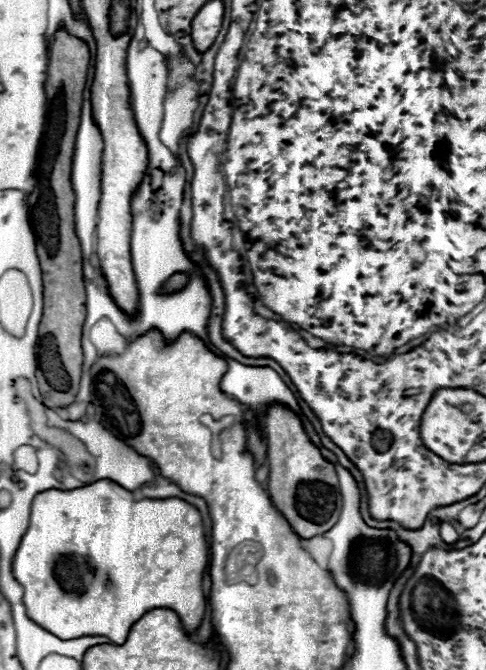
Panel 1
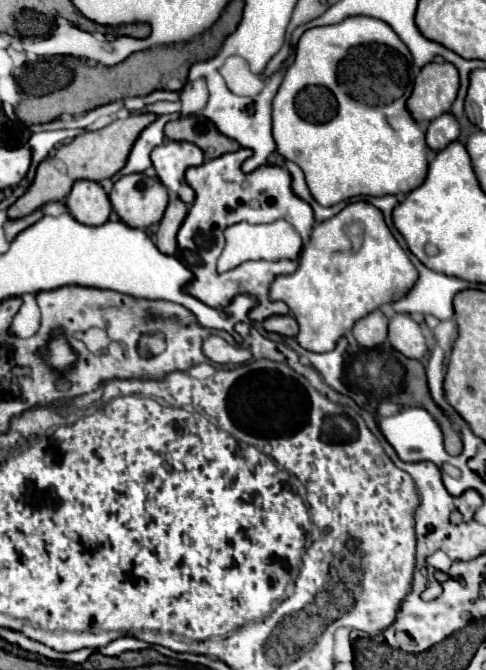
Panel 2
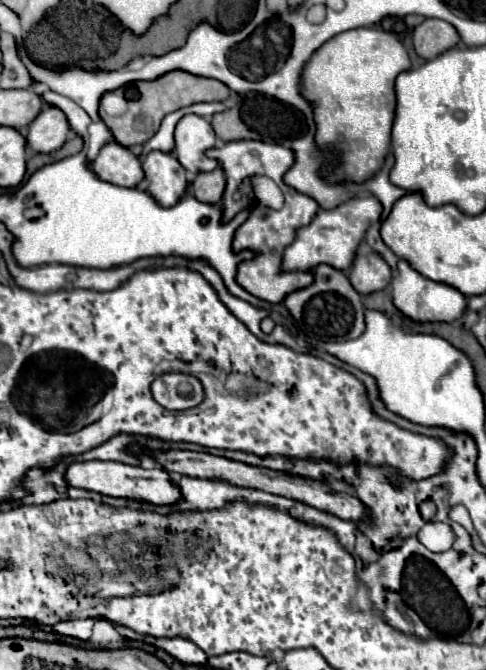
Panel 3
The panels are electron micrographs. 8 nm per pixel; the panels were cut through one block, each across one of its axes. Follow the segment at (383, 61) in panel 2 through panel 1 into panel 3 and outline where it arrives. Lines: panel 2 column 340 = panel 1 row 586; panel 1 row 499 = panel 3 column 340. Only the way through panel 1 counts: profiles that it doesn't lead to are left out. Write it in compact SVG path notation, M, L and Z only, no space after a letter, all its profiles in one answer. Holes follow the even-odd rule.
M356 28L342 32L340 36L334 36L320 52L314 52L312 60L304 68L304 96L314 104L314 120L318 126L316 142L318 146L326 150L338 150L340 166L330 168L324 172L324 176L332 182L336 180L354 180L362 182L376 174L390 150L390 138L392 138L392 124L394 124L394 112L396 112L396 96L394 96L394 80L400 72L410 68L410 58L402 42L384 30L378 28ZM338 134L344 136L342 142L338 142Z

